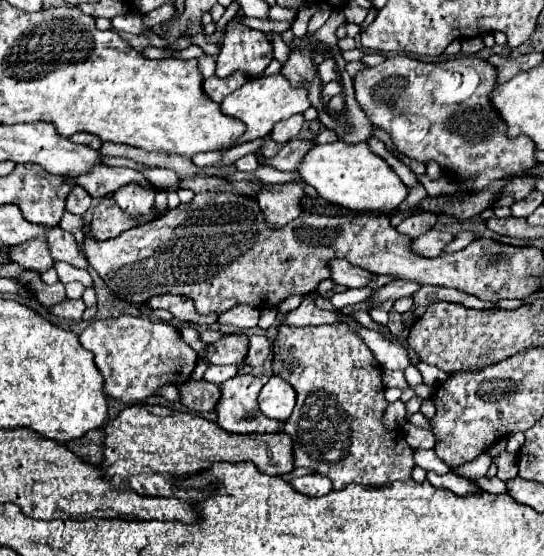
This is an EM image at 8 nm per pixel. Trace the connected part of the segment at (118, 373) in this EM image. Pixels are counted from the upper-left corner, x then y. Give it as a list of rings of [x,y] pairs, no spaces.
[[[118,316],[118,318],[108,318],[108,320],[94,320],[80,334],[80,344],[94,354],[96,368],[100,370],[104,378],[104,388],[102,388],[104,394],[116,400],[122,400],[126,404],[152,398],[158,394],[160,388],[168,384],[184,384],[198,362],[198,354],[182,340],[182,334],[176,326],[168,322],[152,322],[142,316]]]

